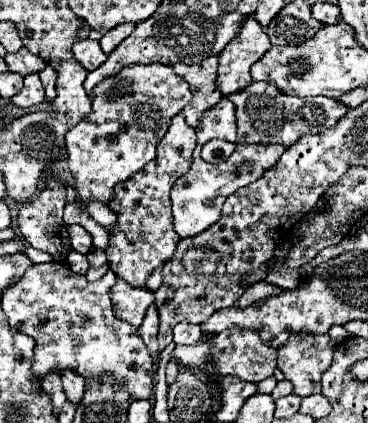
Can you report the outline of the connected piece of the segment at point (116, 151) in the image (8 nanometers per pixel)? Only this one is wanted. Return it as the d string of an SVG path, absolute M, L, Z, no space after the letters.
M130 64L122 68L116 76L106 78L94 88L94 102L92 102L92 112L72 130L66 134L66 160L68 160L68 170L76 180L76 192L78 200L88 204L90 200L98 200L106 204L112 198L112 188L118 182L128 180L132 174L142 170L150 160L156 156L156 146L166 134L170 120L174 114L178 114L192 98L192 92L188 88L188 82L174 74L170 66L162 64Z

